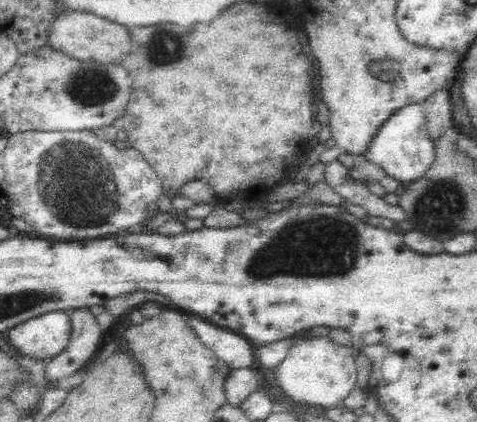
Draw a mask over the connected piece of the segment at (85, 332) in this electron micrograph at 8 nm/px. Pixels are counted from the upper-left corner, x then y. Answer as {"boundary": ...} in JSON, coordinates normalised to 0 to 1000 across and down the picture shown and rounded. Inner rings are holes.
{"boundary":[[[189,727],[145,737],[149,744],[149,801],[119,844],[94,858],[94,891],[105,903],[130,903],[147,884],[174,874],[205,832],[214,780]]]}

